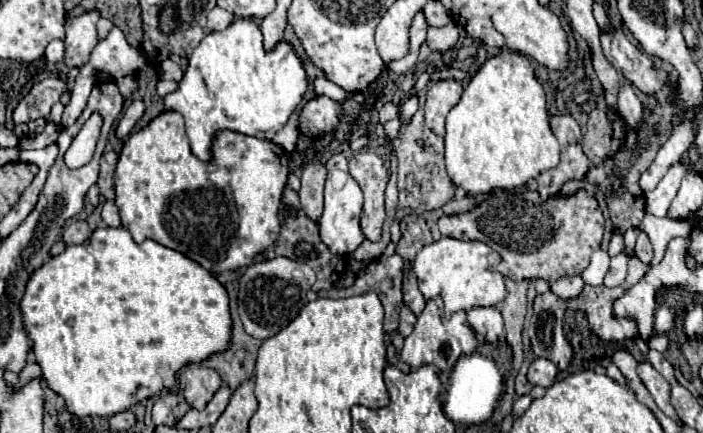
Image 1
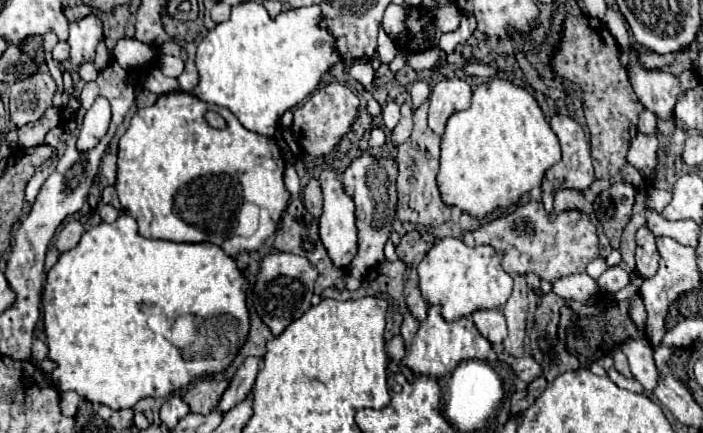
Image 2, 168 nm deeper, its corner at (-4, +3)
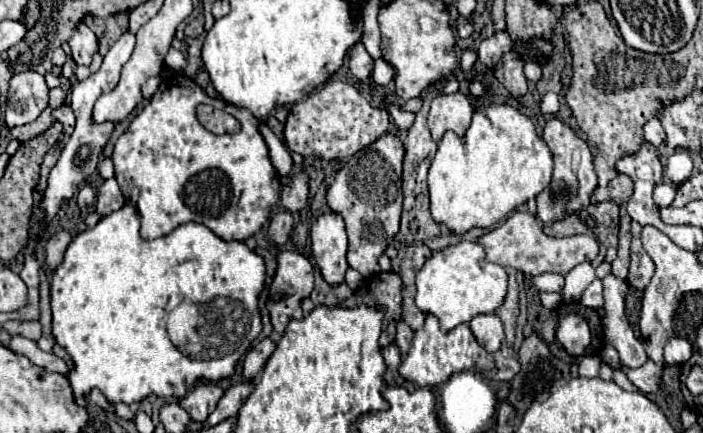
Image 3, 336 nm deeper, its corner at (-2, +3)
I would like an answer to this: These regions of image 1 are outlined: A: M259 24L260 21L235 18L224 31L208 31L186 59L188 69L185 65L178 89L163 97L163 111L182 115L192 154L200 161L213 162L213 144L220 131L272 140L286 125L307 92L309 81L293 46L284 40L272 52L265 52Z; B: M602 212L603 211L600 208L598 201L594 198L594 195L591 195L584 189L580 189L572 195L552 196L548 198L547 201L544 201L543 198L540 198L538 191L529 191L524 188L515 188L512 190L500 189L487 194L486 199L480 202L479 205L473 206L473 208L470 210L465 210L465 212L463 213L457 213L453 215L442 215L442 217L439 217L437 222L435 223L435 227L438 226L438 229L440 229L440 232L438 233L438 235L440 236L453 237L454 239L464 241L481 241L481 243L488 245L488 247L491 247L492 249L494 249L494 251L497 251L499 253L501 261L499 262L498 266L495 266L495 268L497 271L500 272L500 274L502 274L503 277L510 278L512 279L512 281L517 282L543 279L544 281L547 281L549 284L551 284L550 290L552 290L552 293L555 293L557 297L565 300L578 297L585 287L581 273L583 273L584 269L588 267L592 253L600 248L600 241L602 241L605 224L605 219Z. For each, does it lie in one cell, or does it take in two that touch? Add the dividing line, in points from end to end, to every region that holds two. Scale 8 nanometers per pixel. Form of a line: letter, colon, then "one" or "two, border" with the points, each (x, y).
A: one
B: two, border (580, 275), (565, 274), (551, 284)

